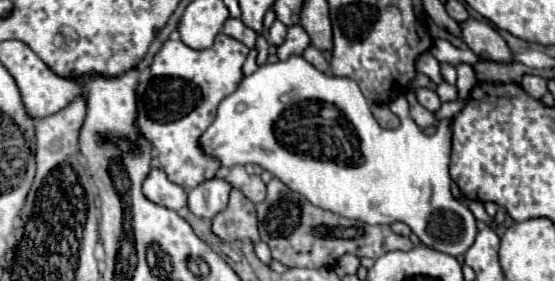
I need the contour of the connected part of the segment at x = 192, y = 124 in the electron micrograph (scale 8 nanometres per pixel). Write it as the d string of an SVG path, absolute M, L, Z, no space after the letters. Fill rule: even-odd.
M218 34L212 48L206 50L192 50L182 40L166 40L160 48L160 52L154 56L150 64L150 76L148 80L140 80L136 88L138 98L138 118L136 118L136 130L158 150L158 160L162 164L162 170L166 172L168 180L182 186L182 188L196 188L200 182L210 180L216 176L220 168L220 160L204 154L200 148L200 136L204 130L212 124L212 118L216 118L218 104L232 94L238 84L242 82L242 64L244 64L244 44L236 42L234 38L228 38L226 34Z

